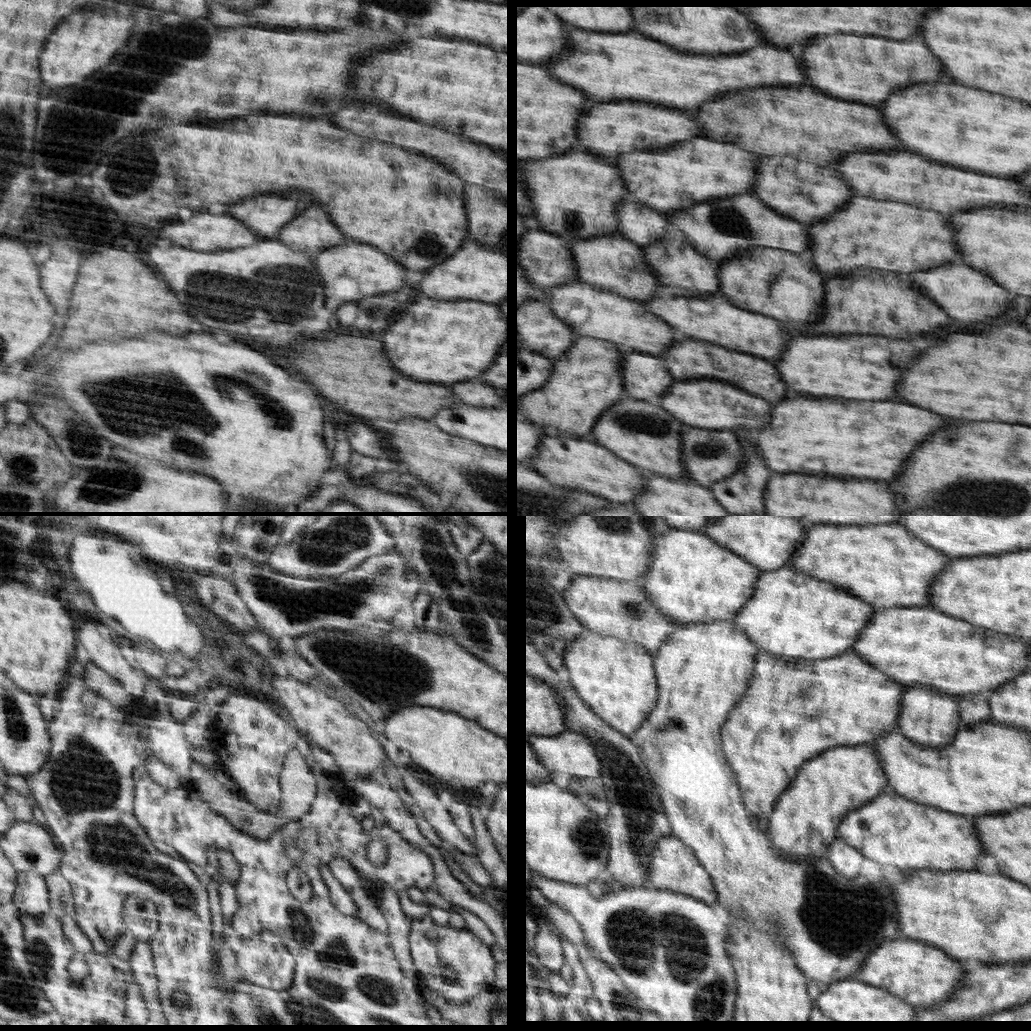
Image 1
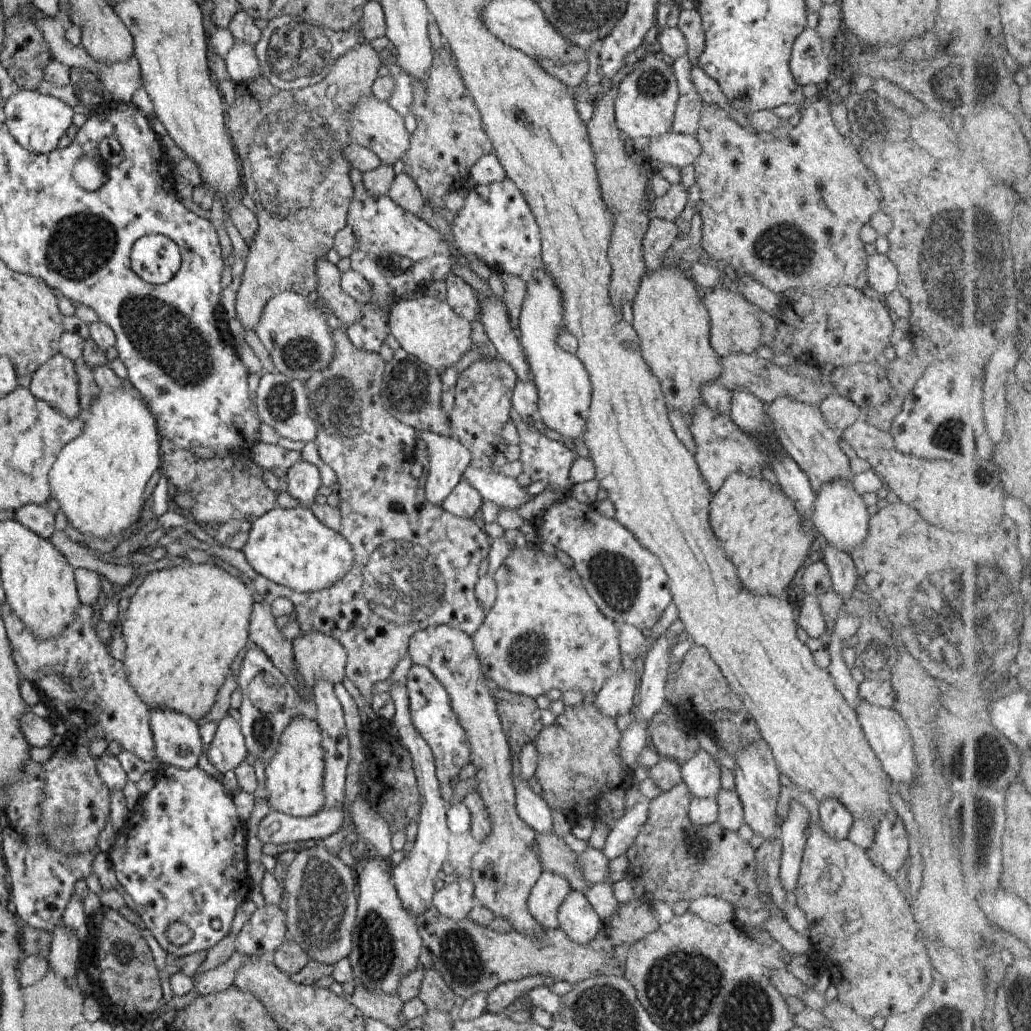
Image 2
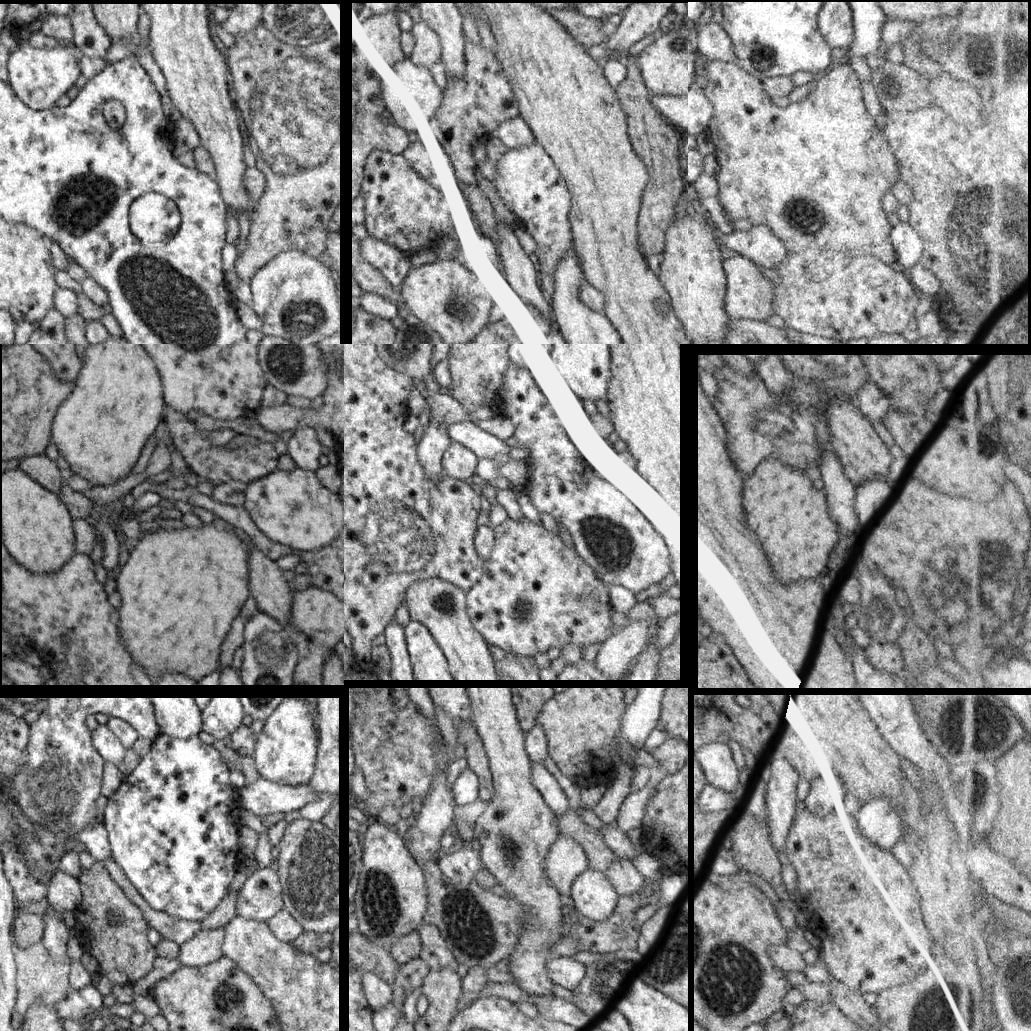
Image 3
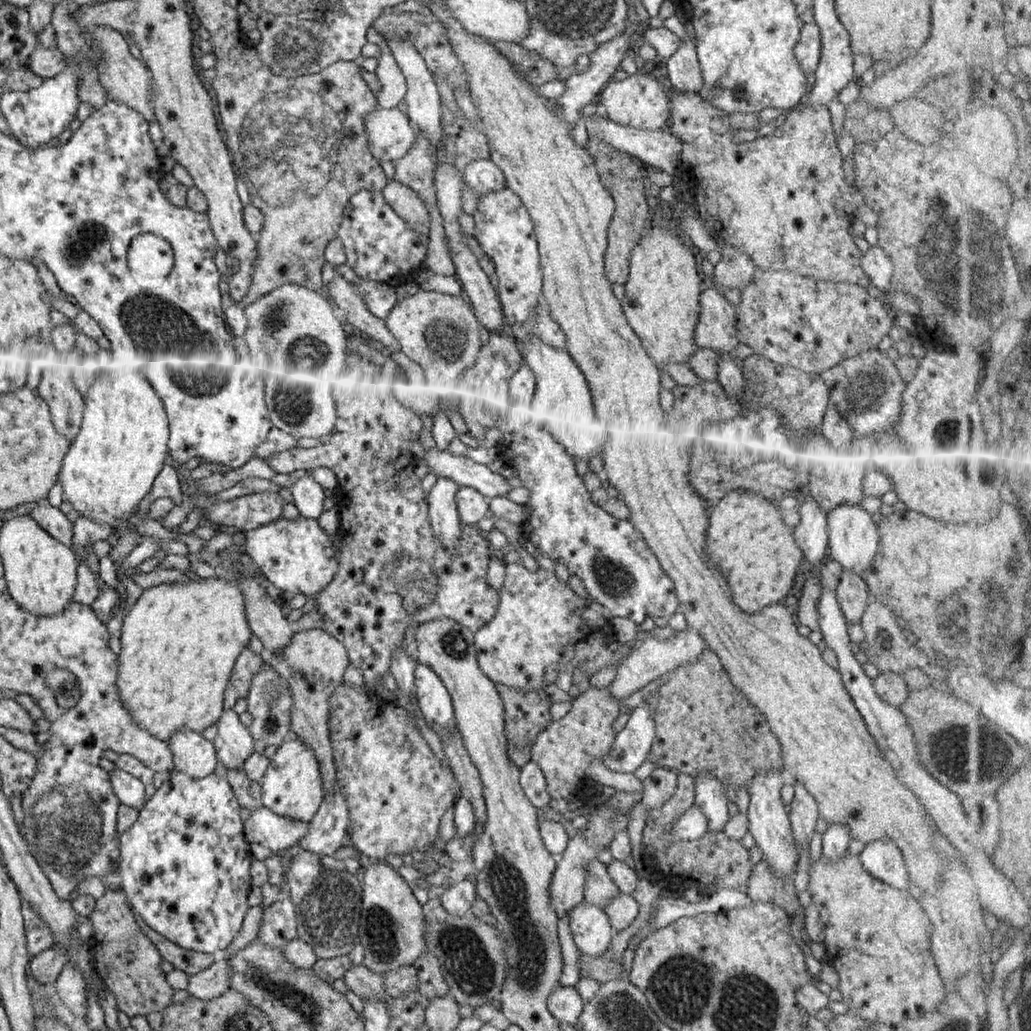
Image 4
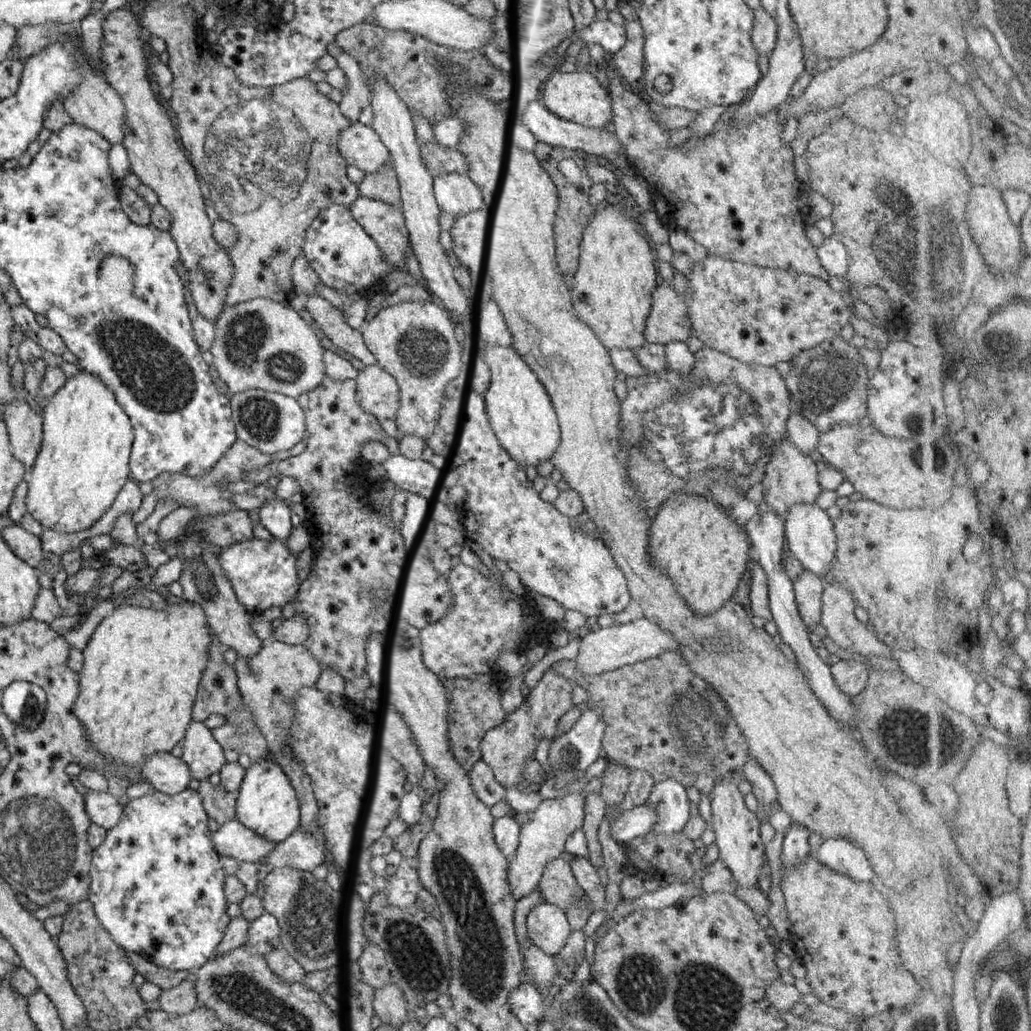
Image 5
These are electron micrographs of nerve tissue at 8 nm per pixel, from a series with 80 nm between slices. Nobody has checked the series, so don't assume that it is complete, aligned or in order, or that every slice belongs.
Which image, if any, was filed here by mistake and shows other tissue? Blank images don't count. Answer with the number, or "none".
1

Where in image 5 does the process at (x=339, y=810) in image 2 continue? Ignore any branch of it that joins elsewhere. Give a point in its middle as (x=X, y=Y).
(x=233, y=840)

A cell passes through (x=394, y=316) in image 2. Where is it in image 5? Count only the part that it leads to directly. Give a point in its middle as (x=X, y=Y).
(x=415, y=341)

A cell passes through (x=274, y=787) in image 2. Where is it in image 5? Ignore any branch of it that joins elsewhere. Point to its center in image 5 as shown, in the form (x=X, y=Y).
(x=267, y=804)

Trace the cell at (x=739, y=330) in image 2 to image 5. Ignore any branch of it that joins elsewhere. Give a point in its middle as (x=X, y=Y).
(x=669, y=323)

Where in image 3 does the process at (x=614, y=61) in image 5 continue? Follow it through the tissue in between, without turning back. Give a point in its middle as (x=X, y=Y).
(x=713, y=40)

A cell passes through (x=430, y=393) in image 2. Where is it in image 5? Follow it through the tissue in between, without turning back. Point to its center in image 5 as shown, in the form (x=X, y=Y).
(x=377, y=391)

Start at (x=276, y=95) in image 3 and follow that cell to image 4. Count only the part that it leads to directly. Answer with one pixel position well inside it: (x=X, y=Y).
(x=302, y=144)

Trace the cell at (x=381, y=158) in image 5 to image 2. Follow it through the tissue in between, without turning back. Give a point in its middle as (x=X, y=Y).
(x=374, y=123)

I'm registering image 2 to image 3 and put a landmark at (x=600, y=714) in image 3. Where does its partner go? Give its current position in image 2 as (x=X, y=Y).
(x=590, y=741)

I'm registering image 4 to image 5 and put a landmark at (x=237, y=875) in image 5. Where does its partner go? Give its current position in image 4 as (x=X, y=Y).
(x=261, y=860)

